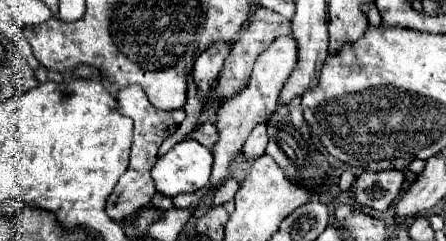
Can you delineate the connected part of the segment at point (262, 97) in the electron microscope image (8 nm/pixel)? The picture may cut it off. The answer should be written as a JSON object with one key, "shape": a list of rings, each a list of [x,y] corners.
{"shape":[[[282,37],[276,39],[268,51],[264,51],[256,65],[254,65],[254,73],[250,77],[250,83],[246,85],[246,89],[242,89],[238,95],[234,95],[230,101],[222,103],[222,107],[216,113],[216,129],[218,129],[218,141],[212,147],[212,155],[214,155],[214,165],[212,165],[212,175],[210,175],[210,183],[202,189],[202,191],[194,191],[194,193],[182,193],[176,195],[174,207],[176,209],[196,209],[202,201],[204,195],[208,195],[212,189],[216,189],[218,185],[222,185],[228,179],[228,169],[234,163],[236,155],[242,151],[248,135],[252,133],[252,129],[260,123],[266,123],[270,119],[270,115],[274,113],[276,105],[278,105],[278,95],[280,89],[284,85],[284,81],[290,77],[290,73],[294,71],[294,63],[298,59],[298,49],[294,43],[294,37]]]}

